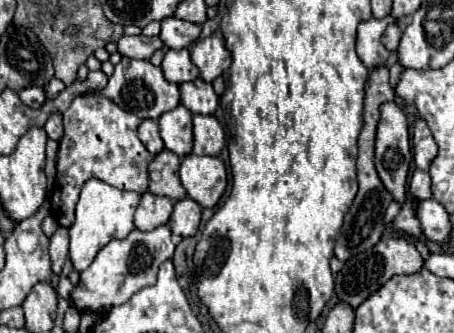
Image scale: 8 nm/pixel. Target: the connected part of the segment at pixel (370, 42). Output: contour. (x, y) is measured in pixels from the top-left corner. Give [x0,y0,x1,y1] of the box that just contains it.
[356,16,392,70]

